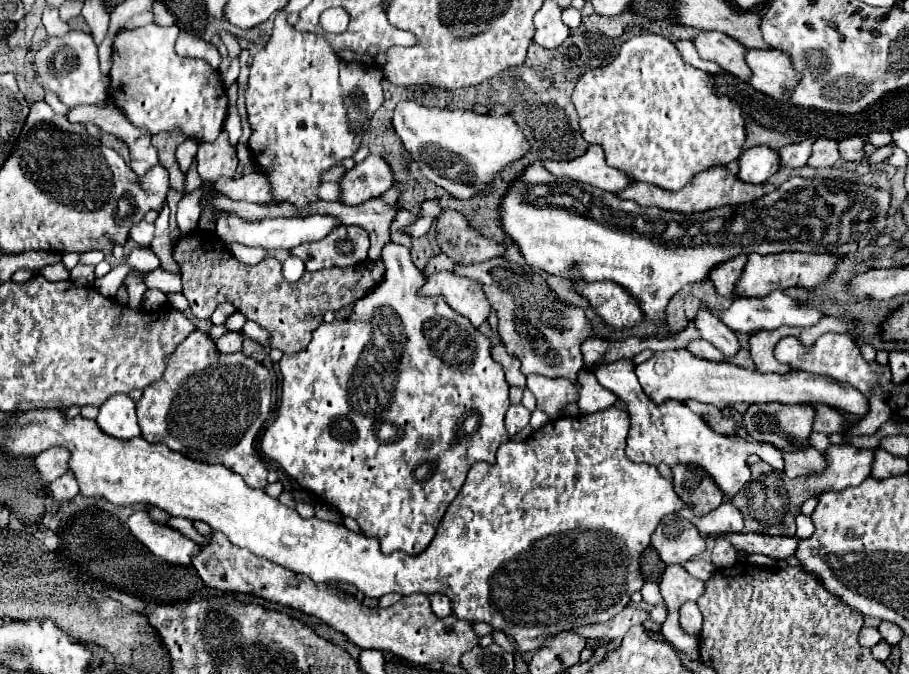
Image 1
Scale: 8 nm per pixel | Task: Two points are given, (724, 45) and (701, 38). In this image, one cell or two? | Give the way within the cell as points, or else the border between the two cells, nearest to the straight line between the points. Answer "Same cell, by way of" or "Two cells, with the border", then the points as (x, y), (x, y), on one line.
Same cell, by way of (711, 49)

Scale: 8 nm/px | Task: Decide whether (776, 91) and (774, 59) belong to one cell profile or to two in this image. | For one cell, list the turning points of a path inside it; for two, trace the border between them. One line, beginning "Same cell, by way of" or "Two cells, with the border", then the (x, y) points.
Same cell, by way of (776, 75)

